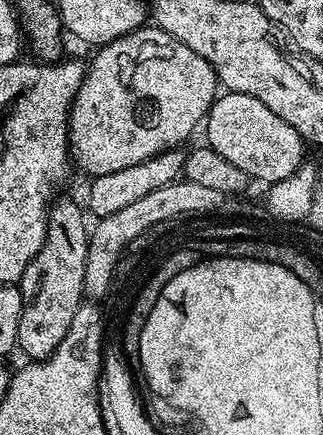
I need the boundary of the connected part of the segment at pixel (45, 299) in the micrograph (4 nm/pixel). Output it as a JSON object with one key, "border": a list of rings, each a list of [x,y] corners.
{"border":[[[57,197],[55,199],[55,201],[53,201],[51,203],[51,205],[49,205],[49,207],[48,207],[48,223],[46,224],[46,236],[44,237],[44,243],[42,244],[42,248],[38,252],[38,256],[34,256],[34,260],[30,260],[30,264],[26,268],[26,272],[22,275],[22,277],[20,278],[19,283],[18,283],[18,285],[20,287],[20,291],[22,292],[22,320],[18,320],[18,336],[16,337],[16,344],[17,344],[19,353],[21,353],[21,352],[24,353],[26,356],[25,359],[28,359],[28,360],[43,360],[43,359],[46,359],[52,355],[52,353],[54,352],[54,348],[58,348],[58,344],[62,344],[62,340],[66,336],[66,332],[70,328],[70,324],[74,320],[74,316],[78,312],[78,308],[85,301],[85,298],[86,298],[86,295],[84,293],[84,277],[86,276],[86,252],[88,251],[88,236],[90,233],[90,226],[89,226],[89,223],[87,223],[87,224],[84,223],[85,211],[82,209],[82,206],[81,206],[82,211],[80,211],[80,206],[78,203],[71,202],[71,200],[68,198],[60,198],[60,199],[59,198],[60,197]]]}

